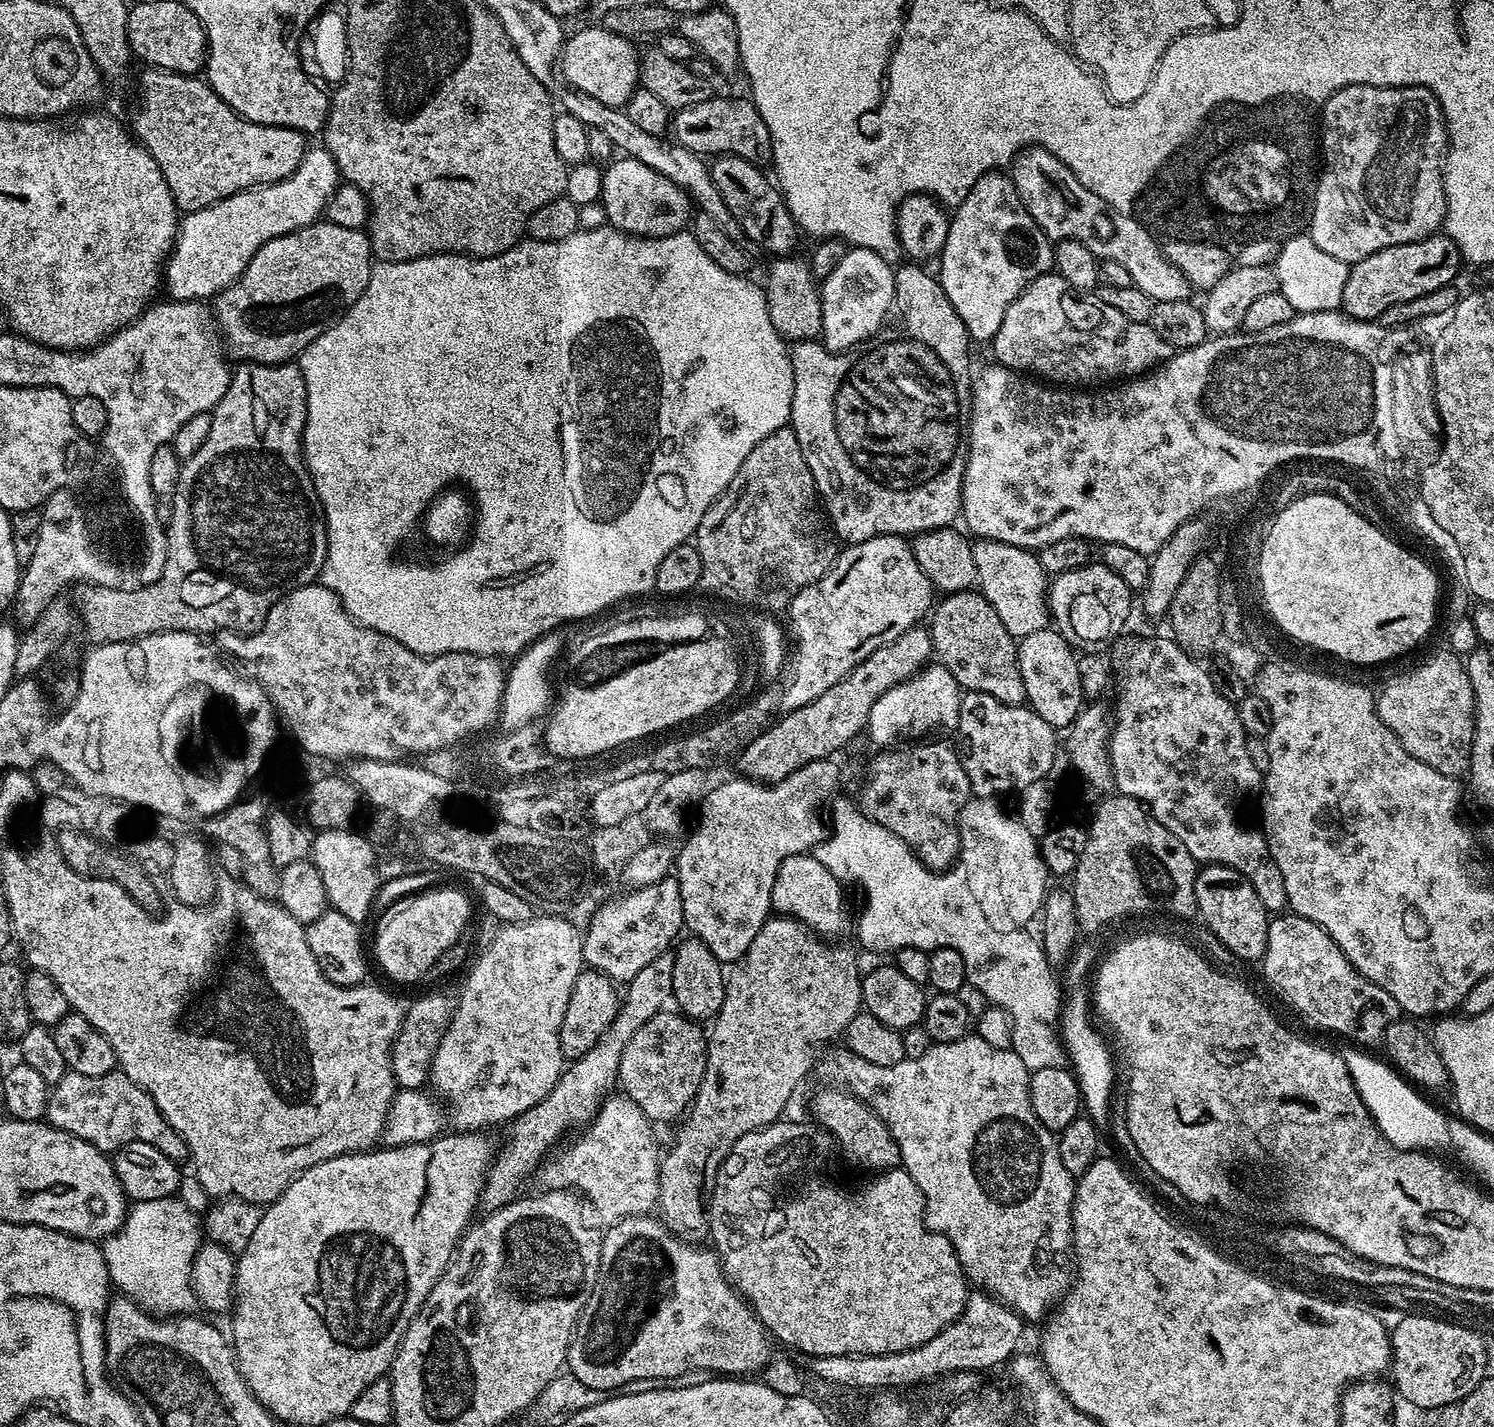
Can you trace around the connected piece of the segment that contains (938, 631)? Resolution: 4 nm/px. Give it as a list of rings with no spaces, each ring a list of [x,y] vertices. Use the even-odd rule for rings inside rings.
[[[976,590],[948,594],[941,600],[944,601],[930,612],[932,649],[939,663],[954,674],[961,689],[990,694],[990,698],[998,698],[1003,704],[1023,705],[1028,695],[1016,653],[1018,640],[1002,626],[994,606]]]

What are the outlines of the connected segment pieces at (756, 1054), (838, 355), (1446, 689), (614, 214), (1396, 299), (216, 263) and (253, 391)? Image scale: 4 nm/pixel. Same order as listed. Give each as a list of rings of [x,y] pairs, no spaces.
[[[783,914],[773,915],[750,942],[746,954],[731,965],[730,971],[725,979],[725,998],[720,1007],[720,1012],[711,1021],[710,1031],[707,1033],[708,1049],[706,1050],[706,1070],[702,1074],[702,1082],[696,1091],[696,1099],[692,1101],[687,1113],[686,1119],[679,1125],[680,1133],[676,1136],[676,1141],[672,1144],[672,1149],[667,1149],[666,1155],[660,1162],[660,1199],[658,1201],[658,1216],[664,1221],[664,1225],[672,1232],[674,1236],[681,1240],[689,1242],[700,1242],[700,1240],[709,1235],[710,1232],[710,1194],[716,1185],[716,1175],[720,1173],[720,1166],[724,1159],[728,1157],[728,1151],[734,1146],[738,1138],[742,1138],[748,1132],[756,1132],[759,1128],[764,1128],[768,1124],[777,1123],[784,1112],[784,1107],[788,1104],[788,1099],[796,1092],[796,1087],[808,1076],[808,1071],[813,1071],[815,1064],[820,1057],[825,1055],[827,1046],[831,1040],[836,1040],[847,1033],[850,1022],[862,1010],[862,968],[856,965],[856,956],[848,948],[831,948],[831,943],[825,942],[815,932],[809,930],[801,920],[793,920],[792,917]]]
[[[916,262],[901,263],[895,269],[896,298],[895,307],[900,308],[900,320],[904,323],[904,333],[893,340],[880,340],[867,346],[857,346],[846,352],[832,352],[825,348],[819,339],[797,340],[791,345],[792,377],[792,419],[790,427],[798,438],[798,446],[802,446],[802,458],[806,458],[806,466],[816,483],[816,491],[822,501],[822,507],[832,525],[833,532],[845,545],[866,542],[875,536],[903,536],[915,538],[921,532],[931,528],[947,528],[952,519],[961,515],[962,486],[964,471],[968,461],[968,419],[972,415],[972,381],[974,368],[968,357],[968,328],[965,317],[950,306],[950,298],[946,298],[946,290],[942,290],[939,279],[927,272],[927,267]]]
[[[1443,651],[1409,672],[1400,672],[1390,677],[1384,689],[1376,696],[1376,712],[1384,725],[1394,730],[1402,746],[1406,746],[1406,750],[1418,758],[1418,762],[1426,762],[1426,766],[1434,766],[1434,770],[1447,776],[1459,777],[1460,772],[1467,773],[1470,768],[1474,734],[1474,690],[1464,669],[1464,660],[1451,651]]]
[[[616,158],[604,169],[604,181],[600,184],[599,167],[595,163],[574,164],[568,170],[569,185],[584,184],[588,192],[600,188],[599,199],[602,201],[608,224],[630,236],[669,236],[685,231],[694,215],[694,205],[685,189],[678,187],[670,178],[652,172],[650,166],[631,158]]]
[[[1433,234],[1423,240],[1378,250],[1378,254],[1370,254],[1370,258],[1362,258],[1347,269],[1339,307],[1344,315],[1354,320],[1379,321],[1390,306],[1449,287],[1460,264],[1462,257],[1458,246],[1447,234]]]
[[[309,147],[294,174],[276,184],[250,188],[209,208],[187,213],[179,221],[176,243],[162,272],[162,280],[173,300],[207,301],[229,288],[244,273],[250,258],[266,242],[282,234],[317,223],[326,202],[342,177],[327,148]]]
[[[244,362],[232,373],[232,381],[222,394],[222,398],[212,409],[212,425],[210,434],[206,434],[206,442],[194,450],[194,454],[180,465],[178,486],[170,501],[172,513],[166,516],[166,531],[168,533],[168,557],[166,566],[162,570],[162,578],[145,588],[122,590],[121,588],[97,588],[84,586],[80,592],[80,610],[78,606],[78,620],[84,623],[84,632],[92,639],[93,645],[117,644],[127,640],[137,640],[149,636],[151,632],[194,632],[197,634],[212,634],[217,630],[227,630],[247,634],[256,632],[262,626],[270,606],[278,602],[287,592],[293,592],[313,583],[319,577],[326,550],[328,549],[328,531],[324,525],[324,508],[316,493],[312,476],[308,472],[308,465],[304,462],[302,441],[304,438],[304,423],[306,422],[306,382],[300,373],[299,363],[286,364],[254,364]]]

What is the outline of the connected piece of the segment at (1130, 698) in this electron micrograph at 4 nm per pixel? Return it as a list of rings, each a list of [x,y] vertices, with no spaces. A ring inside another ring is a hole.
[[[1168,634],[1152,636],[1149,640],[1140,640],[1133,646],[1132,661],[1129,662],[1128,673],[1124,676],[1124,693],[1120,696],[1120,705],[1116,708],[1116,716],[1114,712],[1114,731],[1110,736],[1112,784],[1119,795],[1129,796],[1145,805],[1148,811],[1155,816],[1156,821],[1162,826],[1166,826],[1166,830],[1170,830],[1170,834],[1174,834],[1174,838],[1181,840],[1186,846],[1186,850],[1190,850],[1192,857],[1201,865],[1225,864],[1239,870],[1252,883],[1258,898],[1262,898],[1264,909],[1270,914],[1280,914],[1288,908],[1286,882],[1282,882],[1282,870],[1278,870],[1268,849],[1268,839],[1264,837],[1261,825],[1254,815],[1254,801],[1262,788],[1262,774],[1254,766],[1254,762],[1250,762],[1250,750],[1248,749],[1250,737],[1242,730],[1242,722],[1238,722],[1236,704],[1218,694],[1214,683],[1211,682],[1209,669],[1204,664],[1203,666],[1200,664],[1203,663],[1197,662],[1188,653],[1183,652]]]

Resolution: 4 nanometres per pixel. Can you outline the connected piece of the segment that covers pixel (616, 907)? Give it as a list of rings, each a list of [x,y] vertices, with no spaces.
[[[669,878],[654,882],[650,886],[632,888],[625,896],[620,896],[617,900],[606,901],[593,914],[592,932],[583,933],[585,965],[606,974],[614,982],[627,982],[634,979],[645,966],[650,966],[650,962],[654,962],[654,958],[658,958],[658,954],[669,951],[673,947],[674,941],[681,935],[681,933],[679,934],[680,928],[682,932],[684,927],[684,899],[679,880]]]

